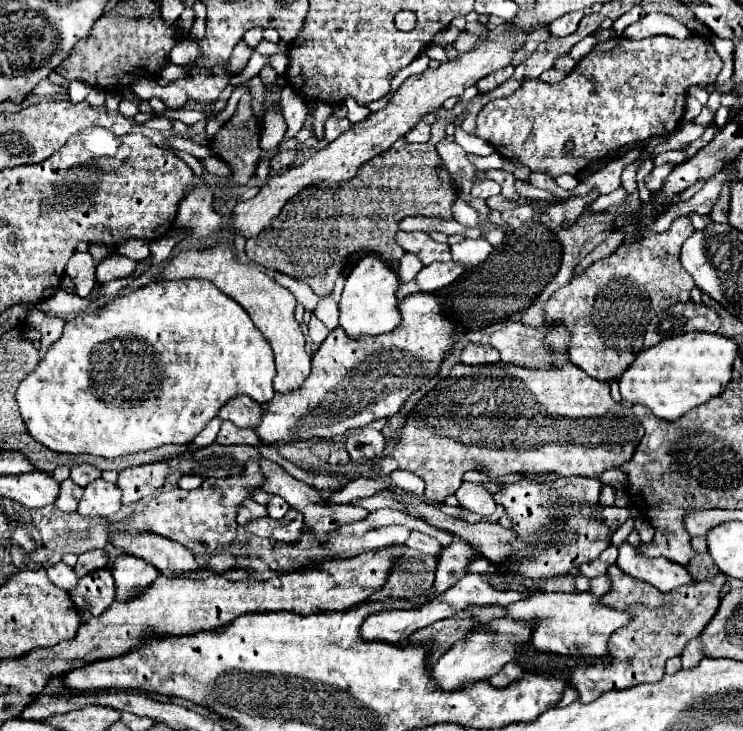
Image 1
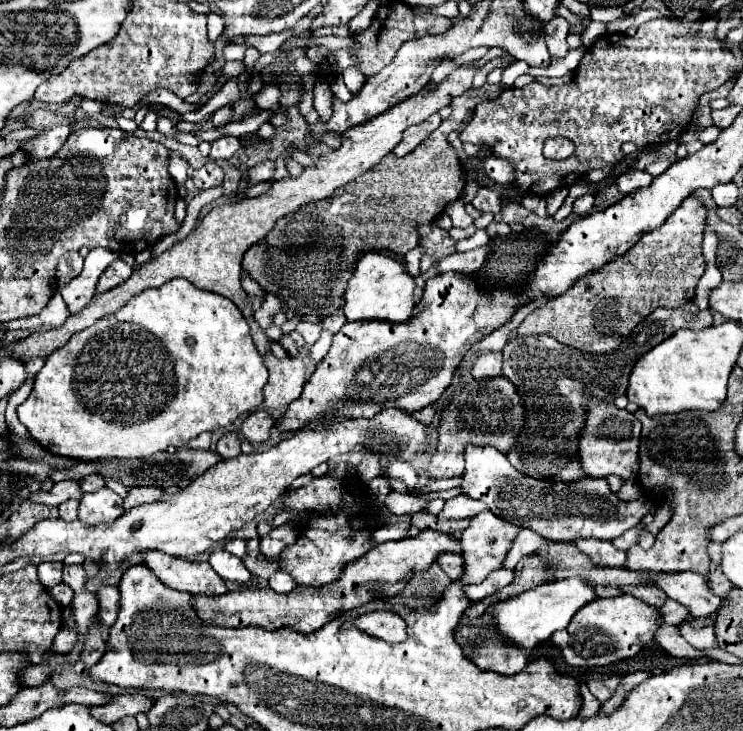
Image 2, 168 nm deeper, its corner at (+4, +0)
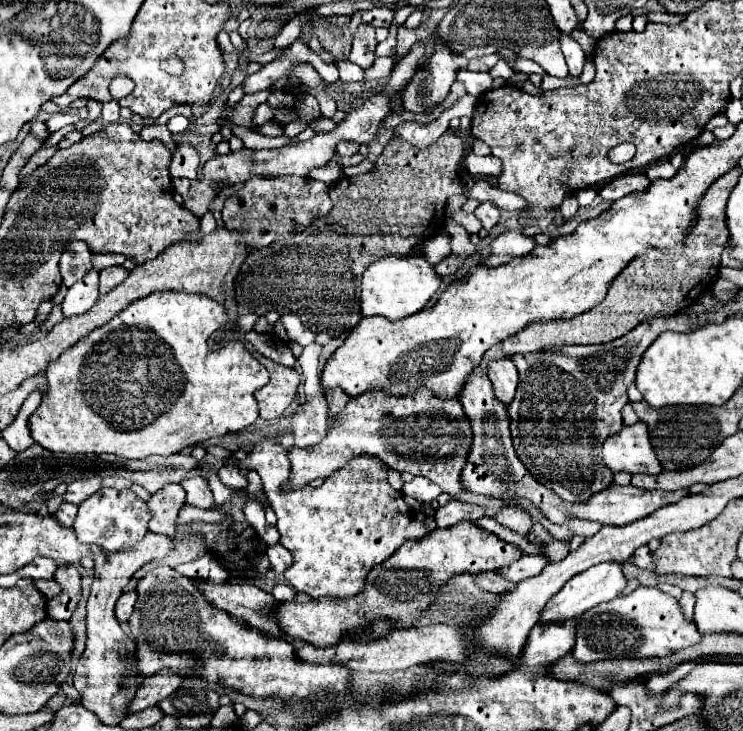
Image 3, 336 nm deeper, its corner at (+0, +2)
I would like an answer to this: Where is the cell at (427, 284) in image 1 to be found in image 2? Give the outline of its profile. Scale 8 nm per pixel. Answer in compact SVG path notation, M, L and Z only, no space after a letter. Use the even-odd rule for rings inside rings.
M480 246L470 252L456 252L440 260L436 266L440 268L440 272L476 272L484 264L488 252L488 246Z

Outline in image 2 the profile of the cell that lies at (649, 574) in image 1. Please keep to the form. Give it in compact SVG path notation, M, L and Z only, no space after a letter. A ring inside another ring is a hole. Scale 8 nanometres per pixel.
M678 572L678 574L648 574L656 578L654 584L662 588L668 598L684 604L692 618L708 618L712 616L720 604L722 598L716 596L710 588L704 576L694 572Z

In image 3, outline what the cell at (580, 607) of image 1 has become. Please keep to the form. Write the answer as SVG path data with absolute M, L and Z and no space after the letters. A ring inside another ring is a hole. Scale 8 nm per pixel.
M638 586L628 596L616 596L612 602L598 604L598 608L592 608L582 620L578 620L572 656L580 664L606 658L654 658L688 648L698 640L700 632L692 620L682 616L678 600L658 588Z

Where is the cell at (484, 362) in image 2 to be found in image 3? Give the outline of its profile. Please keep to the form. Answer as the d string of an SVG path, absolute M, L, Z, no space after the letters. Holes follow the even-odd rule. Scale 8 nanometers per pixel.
M510 358L490 360L486 376L492 382L496 398L504 404L510 404L510 400L514 398L514 392L516 392L516 384L518 384L518 372L516 372L512 360Z

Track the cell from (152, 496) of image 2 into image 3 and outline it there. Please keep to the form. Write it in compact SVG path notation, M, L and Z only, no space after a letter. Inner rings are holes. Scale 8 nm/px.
M166 484L162 490L154 492L146 502L148 512L152 514L148 528L152 532L162 532L168 536L178 534L176 518L180 508L184 506L184 500L186 500L186 492L180 484Z

